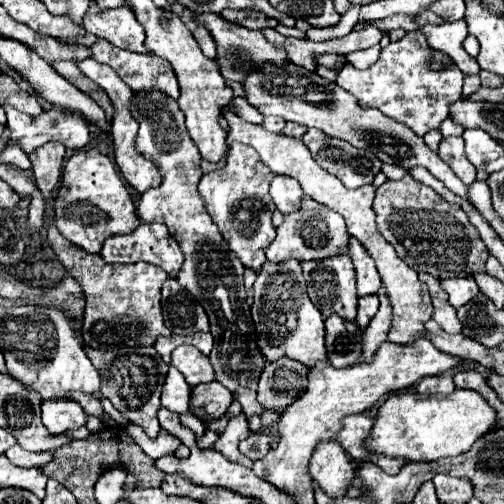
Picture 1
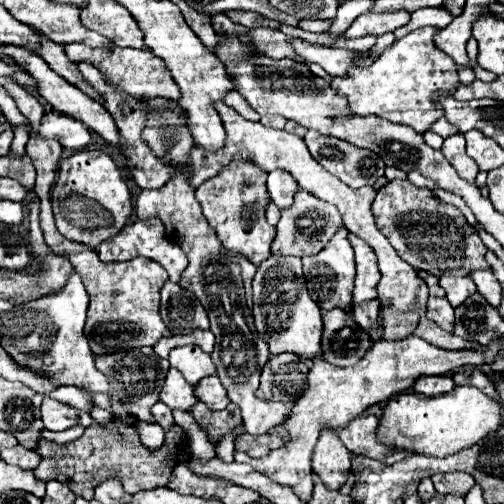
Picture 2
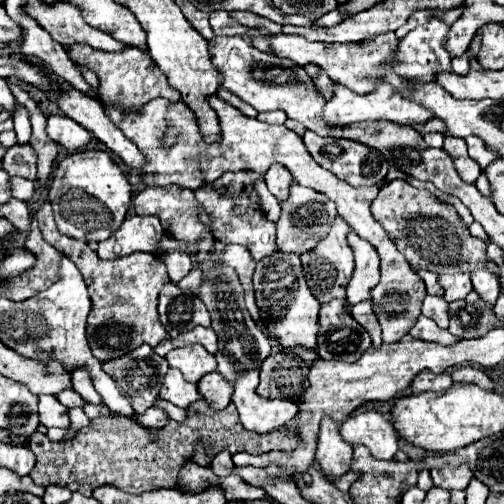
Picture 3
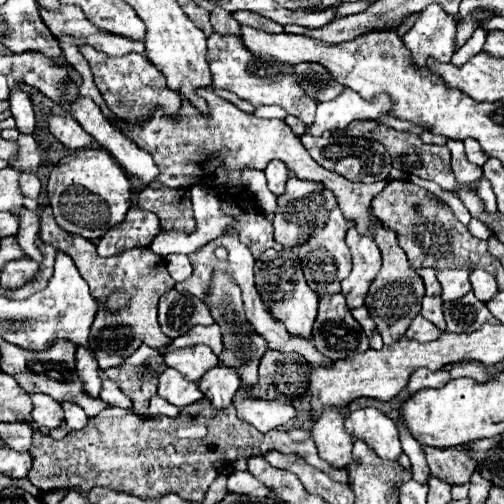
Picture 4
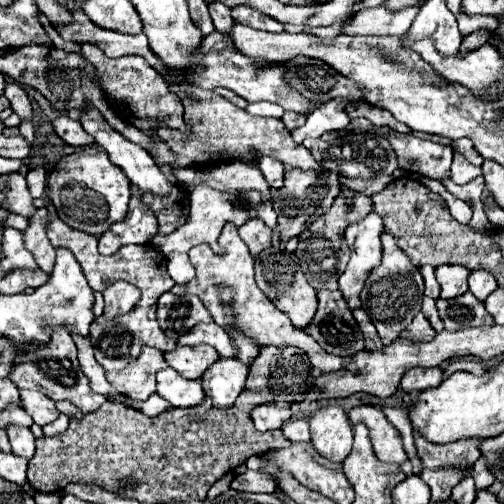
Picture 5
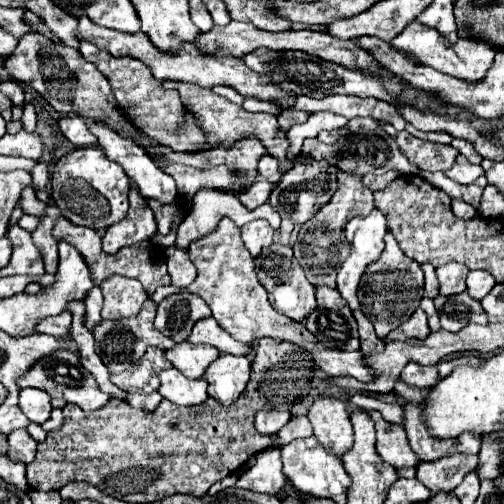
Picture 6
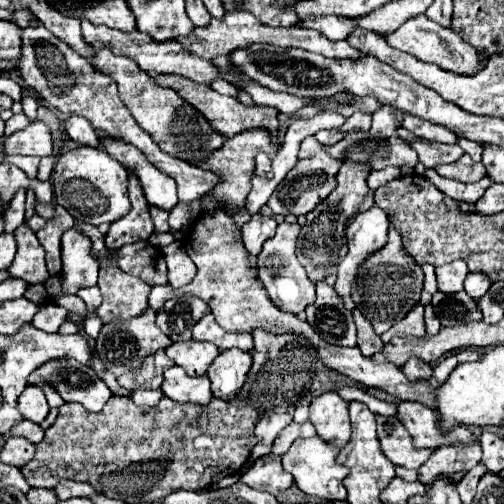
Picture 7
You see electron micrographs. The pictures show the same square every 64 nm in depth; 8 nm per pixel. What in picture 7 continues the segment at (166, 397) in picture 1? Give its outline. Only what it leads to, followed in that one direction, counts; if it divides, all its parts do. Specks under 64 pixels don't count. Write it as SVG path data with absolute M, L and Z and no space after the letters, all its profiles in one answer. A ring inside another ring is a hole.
M172 366L164 372L164 382L160 390L164 392L164 396L180 404L208 404L212 400L210 380L206 376L190 378L180 366Z

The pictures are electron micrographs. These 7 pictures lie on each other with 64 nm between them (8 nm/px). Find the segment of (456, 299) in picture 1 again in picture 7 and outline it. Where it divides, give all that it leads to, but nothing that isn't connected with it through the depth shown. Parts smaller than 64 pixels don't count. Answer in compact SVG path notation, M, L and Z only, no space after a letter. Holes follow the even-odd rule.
M456 260L444 266L436 268L436 276L438 276L438 290L444 294L456 294L464 288L464 278L468 274L468 266L464 264L464 260Z

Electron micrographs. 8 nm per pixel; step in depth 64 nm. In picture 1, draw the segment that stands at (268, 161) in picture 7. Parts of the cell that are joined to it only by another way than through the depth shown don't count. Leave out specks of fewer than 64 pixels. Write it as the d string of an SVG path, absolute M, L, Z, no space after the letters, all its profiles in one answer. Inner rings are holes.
M276 176L270 184L270 196L282 214L292 214L300 208L304 192L302 192L298 180L292 180L286 176Z

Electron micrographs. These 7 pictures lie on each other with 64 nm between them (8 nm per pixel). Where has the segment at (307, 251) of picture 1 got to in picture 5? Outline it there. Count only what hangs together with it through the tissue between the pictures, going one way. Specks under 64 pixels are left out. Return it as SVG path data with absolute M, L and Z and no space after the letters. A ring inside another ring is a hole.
M298 168L286 170L284 188L280 188L280 192L272 192L272 196L274 196L272 206L278 214L276 232L280 236L280 242L288 242L290 238L300 236L308 228L308 224L312 224L314 220L318 220L320 216L326 214L326 210L332 206L334 198L340 194L336 176L338 176L336 172L324 172L318 176L314 172L300 172Z

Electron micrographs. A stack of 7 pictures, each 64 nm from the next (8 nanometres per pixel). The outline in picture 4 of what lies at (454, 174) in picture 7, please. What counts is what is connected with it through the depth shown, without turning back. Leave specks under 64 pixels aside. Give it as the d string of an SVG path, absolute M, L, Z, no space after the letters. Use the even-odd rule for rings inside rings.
M448 140L446 146L452 152L452 170L456 174L456 180L460 180L462 184L470 184L470 182L480 180L482 168L468 162L468 158L464 154L464 144L460 140Z

